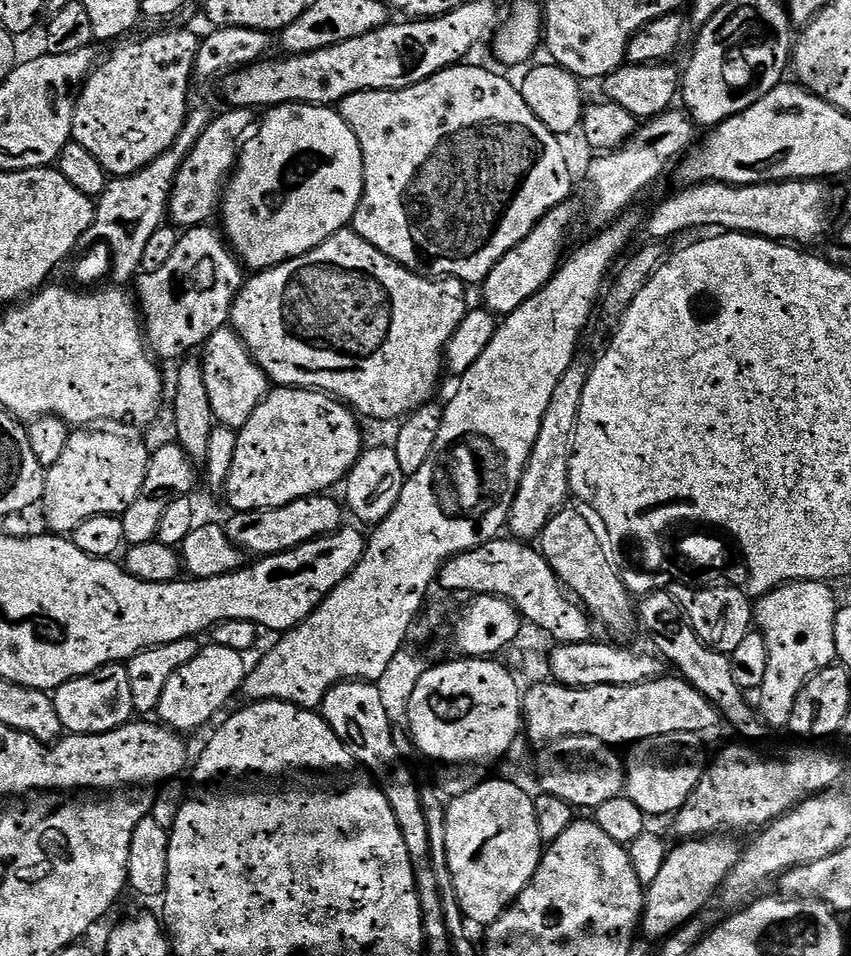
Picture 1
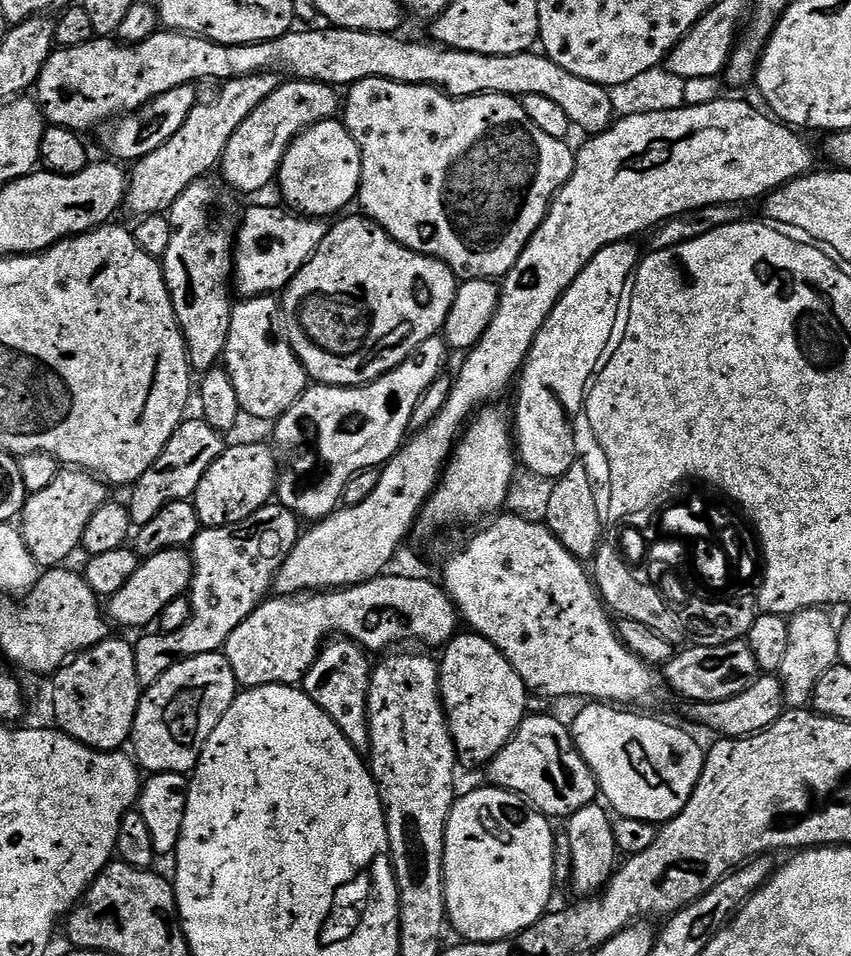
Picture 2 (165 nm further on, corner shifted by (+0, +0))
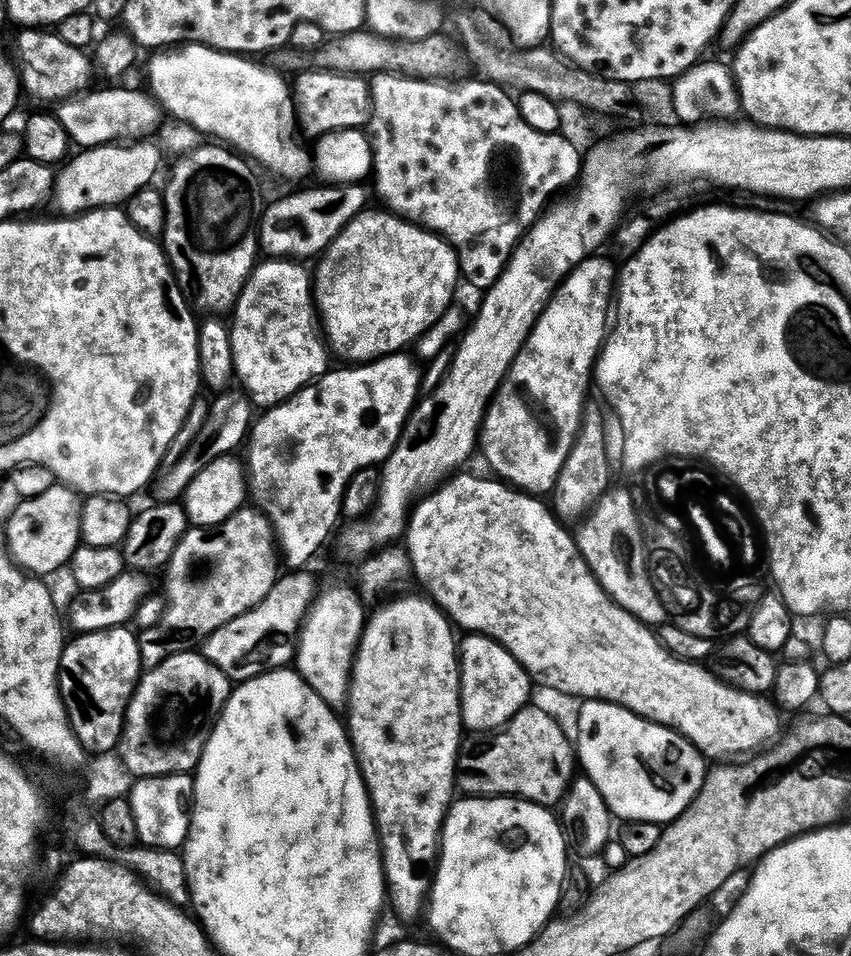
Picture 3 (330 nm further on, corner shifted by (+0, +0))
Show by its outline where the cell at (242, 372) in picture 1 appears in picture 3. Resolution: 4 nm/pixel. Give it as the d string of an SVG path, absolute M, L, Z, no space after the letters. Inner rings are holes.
M292 258L257 263L236 302L236 317L230 320L235 379L260 410L284 404L330 370L330 349L318 327L314 276L300 264Z

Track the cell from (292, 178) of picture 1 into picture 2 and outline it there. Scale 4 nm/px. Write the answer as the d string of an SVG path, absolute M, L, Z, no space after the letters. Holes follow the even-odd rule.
M333 118L310 126L297 136L284 155L278 185L289 209L309 218L329 218L343 213L343 208L359 197L361 174L358 146L343 123Z

